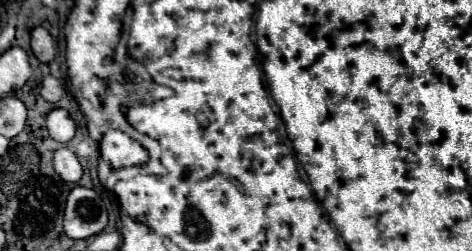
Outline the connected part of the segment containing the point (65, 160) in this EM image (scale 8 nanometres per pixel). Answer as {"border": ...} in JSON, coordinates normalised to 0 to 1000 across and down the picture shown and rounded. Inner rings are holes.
{"border":[[[127,590],[114,614],[114,677],[140,725],[165,725],[174,709],[174,661],[169,661],[161,614],[144,590]]]}

